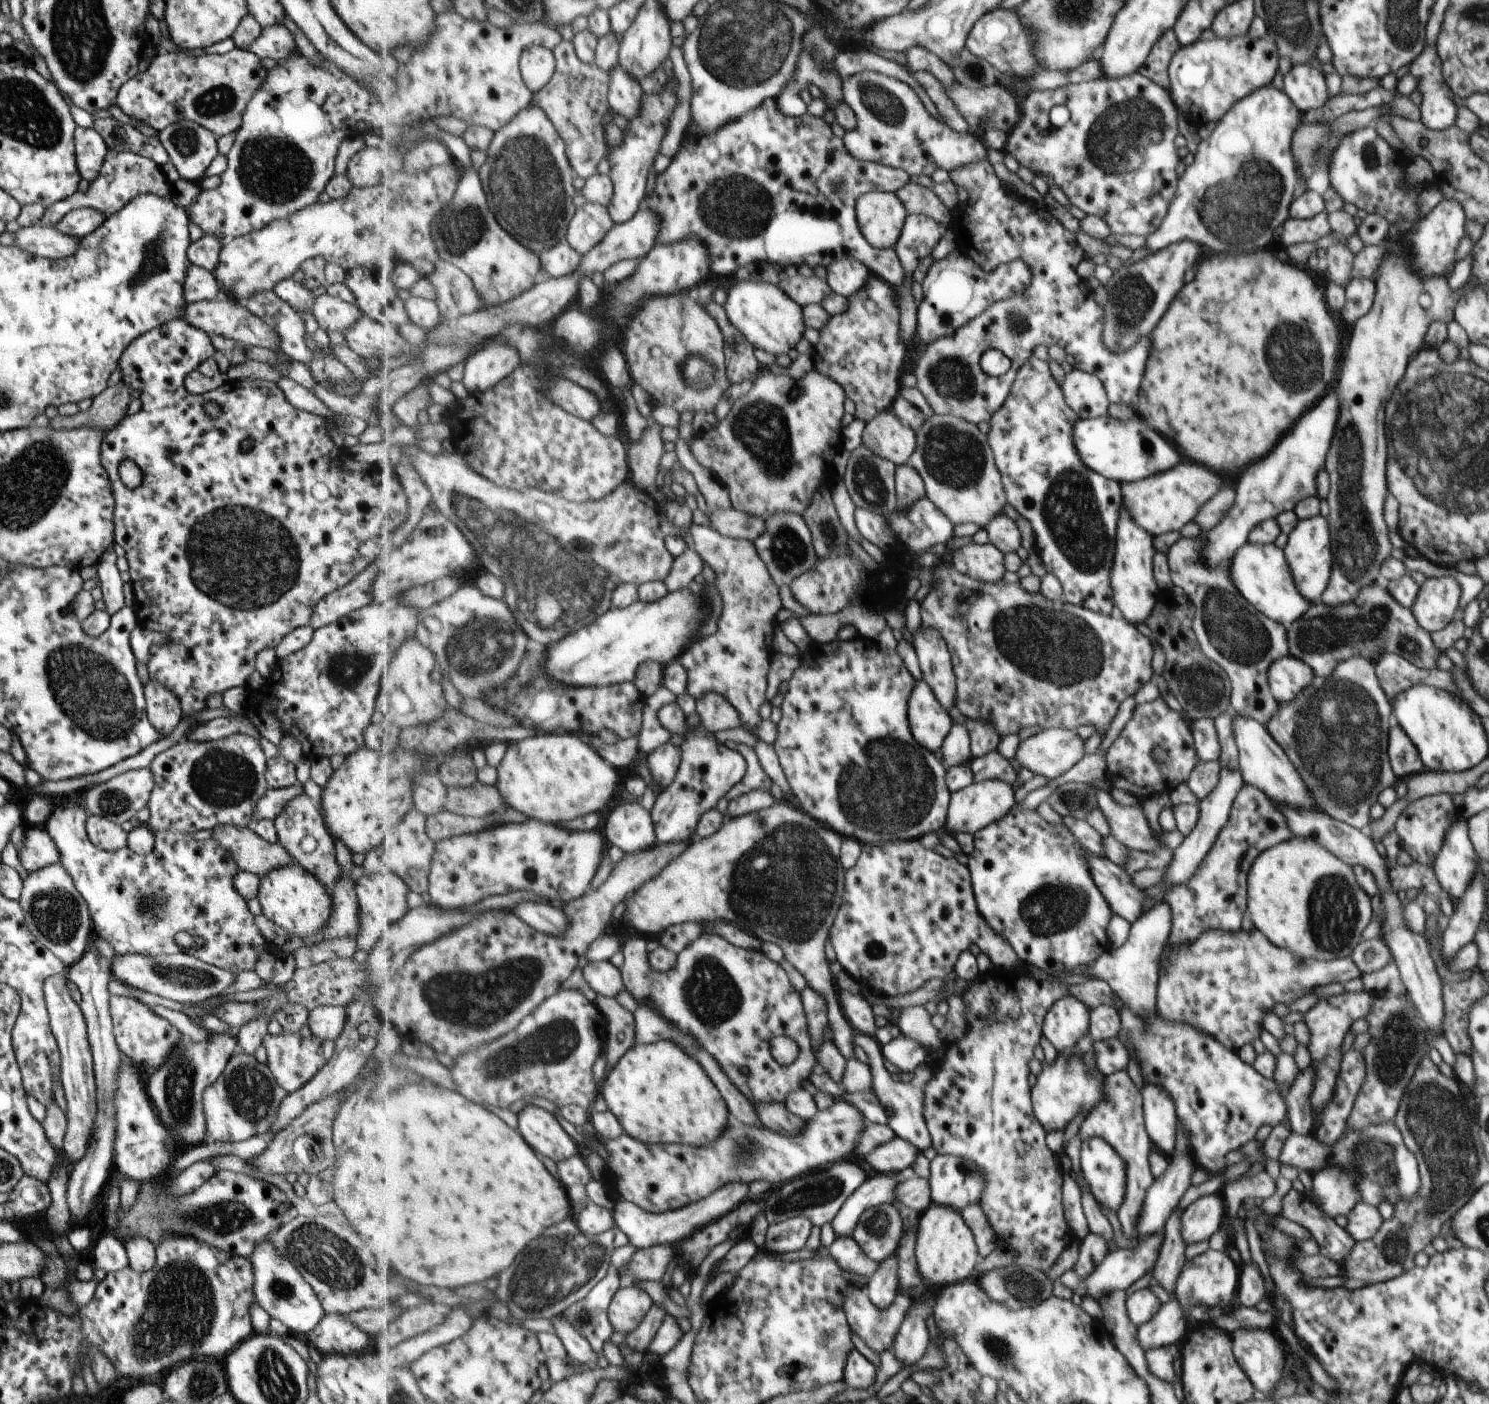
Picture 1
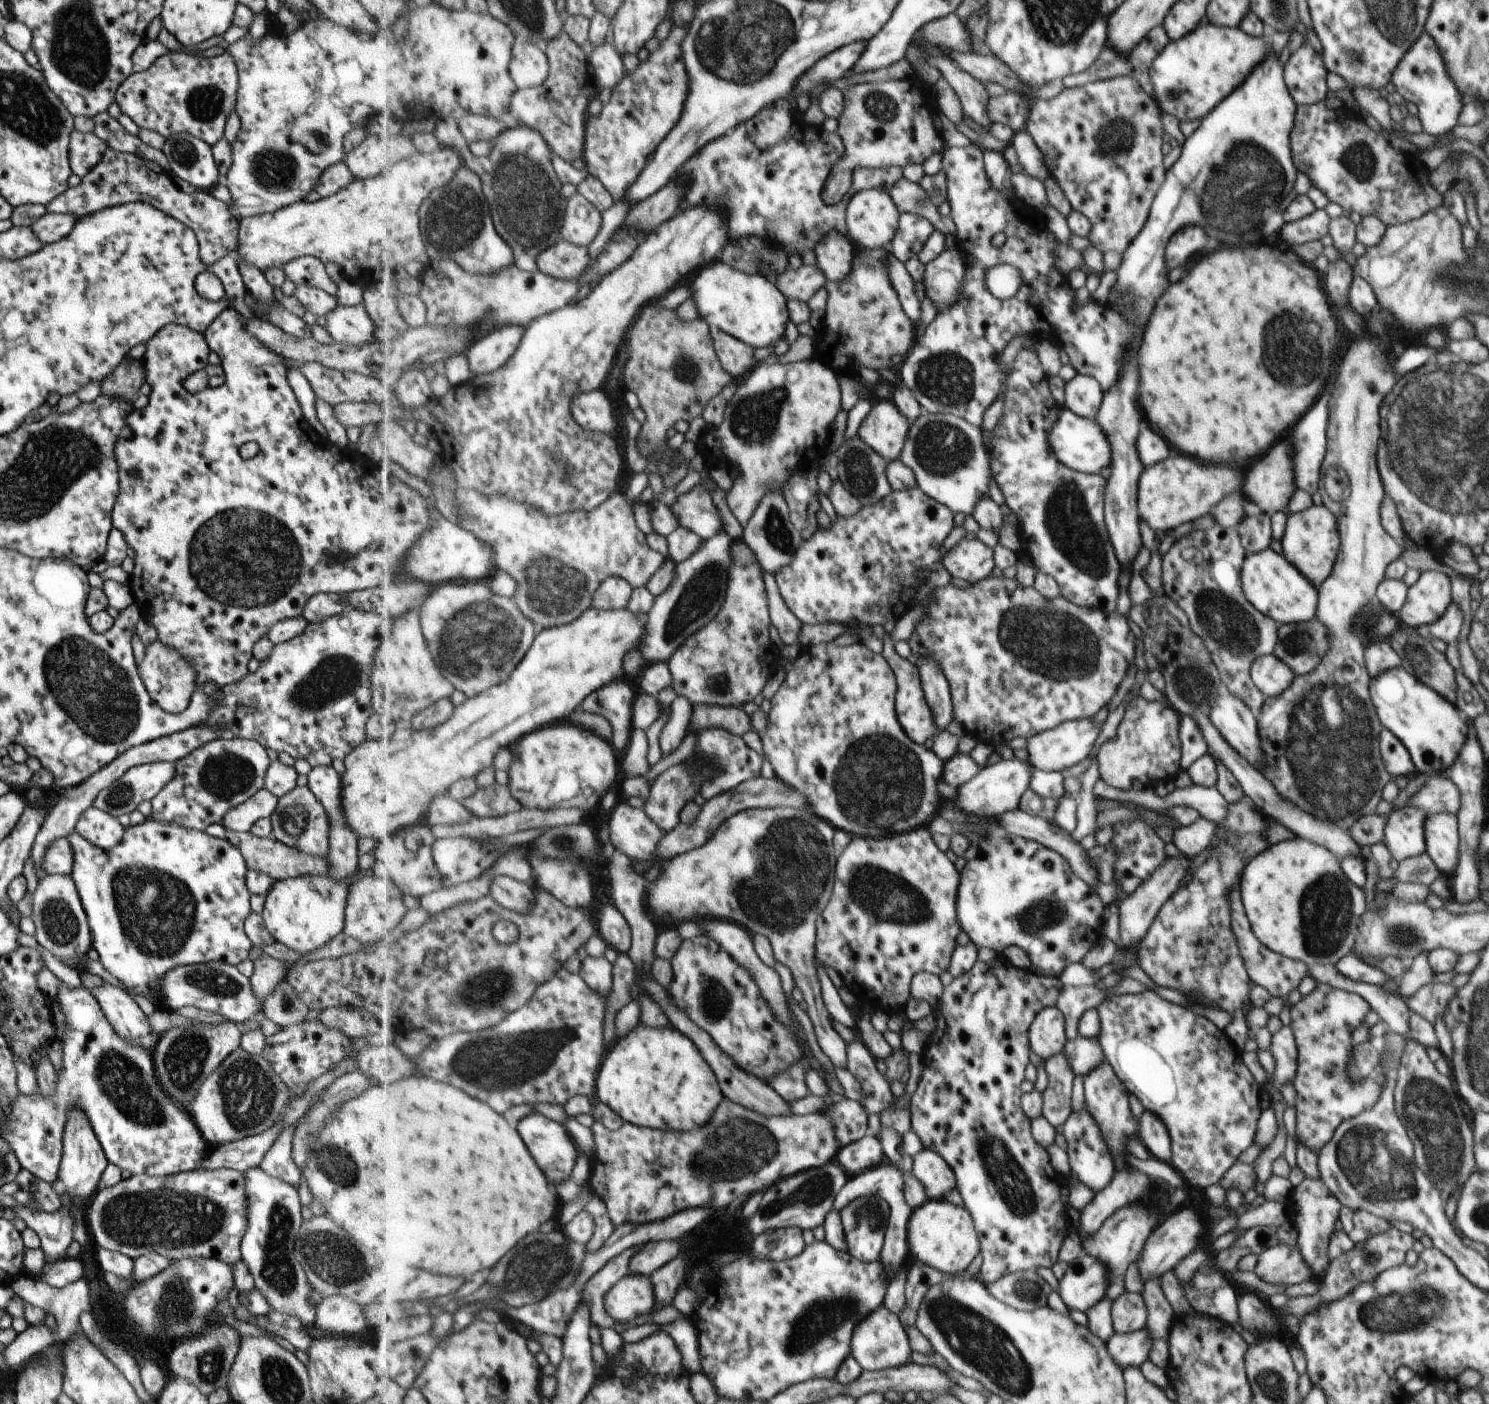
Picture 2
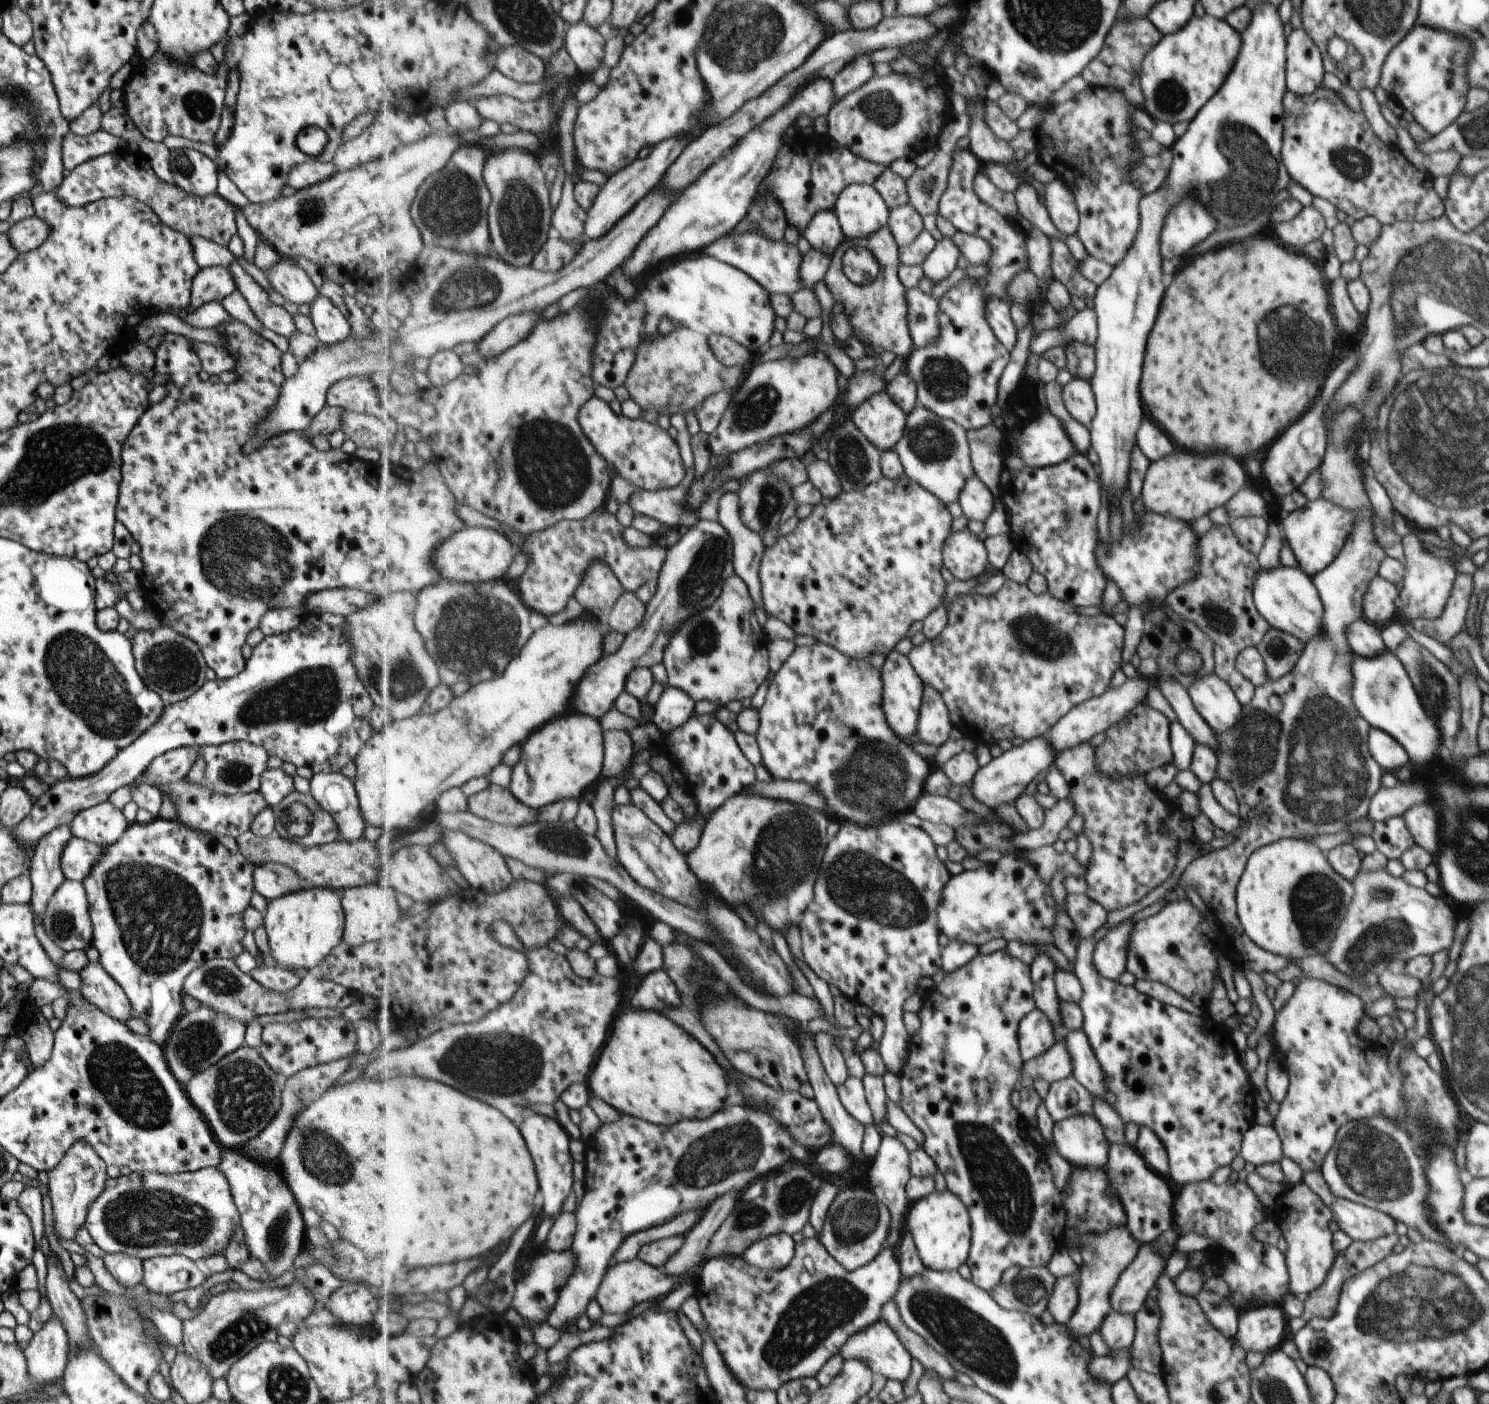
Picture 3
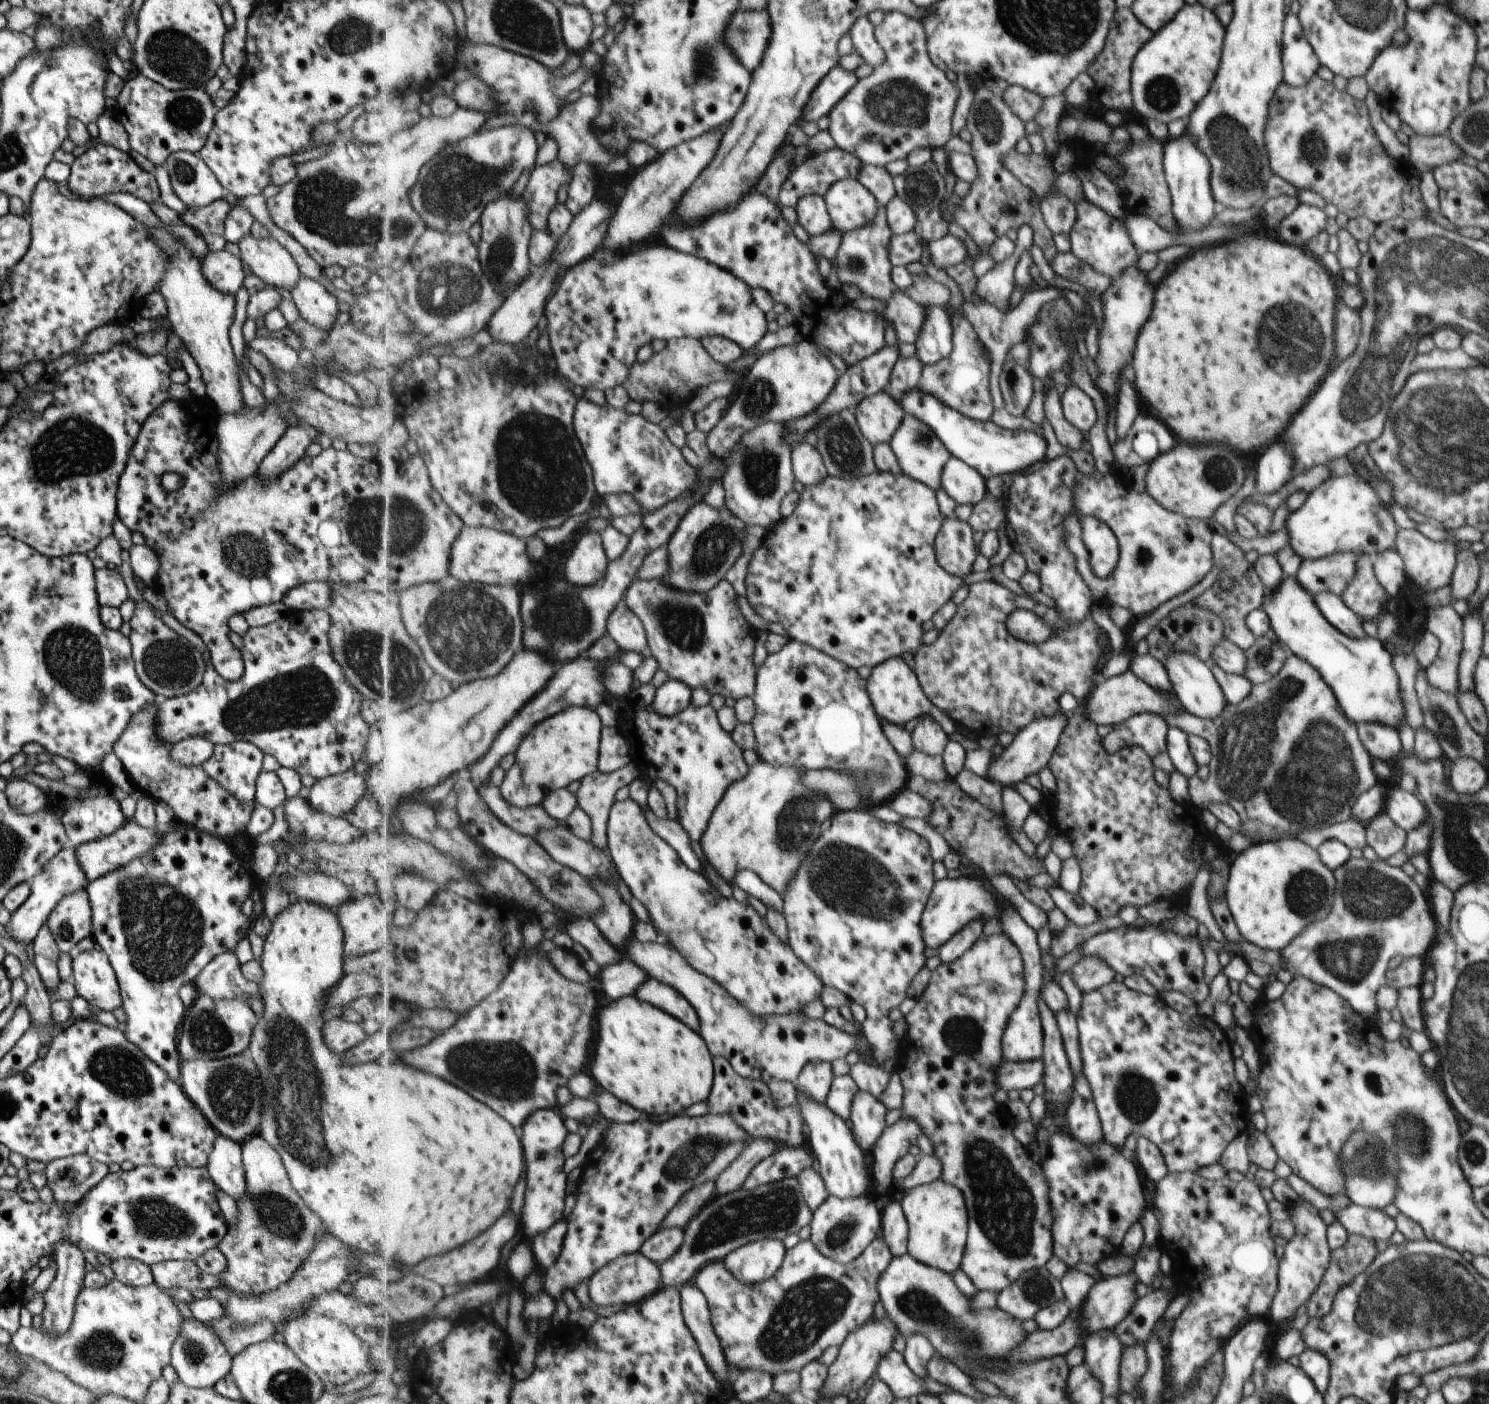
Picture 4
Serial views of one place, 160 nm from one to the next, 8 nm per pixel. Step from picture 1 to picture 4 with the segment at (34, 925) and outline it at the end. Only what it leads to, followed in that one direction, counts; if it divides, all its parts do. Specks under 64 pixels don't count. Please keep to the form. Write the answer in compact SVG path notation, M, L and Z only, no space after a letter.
M75 890L61 898L51 910L45 926L61 953L71 953L71 949L83 938L90 937L90 907L85 890Z

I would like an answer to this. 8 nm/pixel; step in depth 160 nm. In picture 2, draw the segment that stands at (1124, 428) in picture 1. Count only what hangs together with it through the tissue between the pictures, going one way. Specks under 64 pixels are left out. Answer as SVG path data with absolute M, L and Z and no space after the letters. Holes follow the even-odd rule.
M1065 409L1048 432L1050 453L1071 470L1087 474L1099 474L1112 465L1112 444L1095 419L1086 419ZM1143 418L1140 424L1134 447L1143 468L1147 468L1165 460L1169 456L1169 448L1165 446L1165 440L1155 434Z

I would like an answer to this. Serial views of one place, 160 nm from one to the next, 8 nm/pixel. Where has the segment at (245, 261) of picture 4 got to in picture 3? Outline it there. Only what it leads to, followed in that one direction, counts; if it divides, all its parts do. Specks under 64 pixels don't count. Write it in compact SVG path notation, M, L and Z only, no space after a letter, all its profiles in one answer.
M279 258L265 277L275 292L285 301L310 305L318 296L317 289L307 275L290 259Z

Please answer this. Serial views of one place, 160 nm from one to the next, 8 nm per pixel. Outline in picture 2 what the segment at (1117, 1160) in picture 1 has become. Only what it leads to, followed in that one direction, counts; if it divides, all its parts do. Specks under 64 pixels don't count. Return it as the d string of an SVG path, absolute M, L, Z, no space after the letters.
M1086 1110L1071 1111L1061 1126L1061 1132L1066 1140L1065 1152L1071 1173L1075 1173L1078 1182L1087 1186L1093 1193L1104 1189L1112 1180L1115 1168L1111 1162L1111 1151L1092 1116Z

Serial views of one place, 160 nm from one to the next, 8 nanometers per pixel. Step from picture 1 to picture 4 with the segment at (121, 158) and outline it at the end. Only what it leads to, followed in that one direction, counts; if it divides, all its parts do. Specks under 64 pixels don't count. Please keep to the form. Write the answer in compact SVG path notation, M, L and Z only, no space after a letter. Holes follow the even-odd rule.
M91 140L86 148L83 148L71 165L71 173L67 179L67 188L71 194L81 199L92 199L103 194L128 193L134 198L143 200L147 205L159 199L159 190L155 178L151 173L143 172L127 153L121 152L110 146L102 144L97 140ZM218 199L208 206L203 206L203 208L186 208L181 219L187 227L197 233L216 234L221 237L223 235L223 222L225 222L229 210L231 208L227 205L227 202Z

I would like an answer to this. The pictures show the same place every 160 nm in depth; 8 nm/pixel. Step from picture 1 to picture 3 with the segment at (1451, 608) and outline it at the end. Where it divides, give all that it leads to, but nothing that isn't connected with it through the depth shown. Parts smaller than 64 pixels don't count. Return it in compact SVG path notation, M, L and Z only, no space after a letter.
M1409 531L1402 539L1403 549L1406 560L1403 562L1405 574L1400 597L1397 601L1398 612L1405 616L1408 622L1415 619L1428 620L1436 619L1443 614L1444 606L1447 604L1448 597L1451 596L1452 585L1455 584L1456 573L1451 564L1454 560L1447 562L1445 558L1435 558L1427 551L1421 549L1422 541L1416 536L1415 532Z

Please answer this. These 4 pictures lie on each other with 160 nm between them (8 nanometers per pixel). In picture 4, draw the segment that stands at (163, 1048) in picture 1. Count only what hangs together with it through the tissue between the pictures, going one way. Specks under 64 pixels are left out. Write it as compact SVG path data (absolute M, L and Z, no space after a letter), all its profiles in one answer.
M92 949L75 954L71 957L71 971L71 982L76 996L83 998L89 1007L95 1006L100 1012L110 1012L121 1007L118 985L105 952Z

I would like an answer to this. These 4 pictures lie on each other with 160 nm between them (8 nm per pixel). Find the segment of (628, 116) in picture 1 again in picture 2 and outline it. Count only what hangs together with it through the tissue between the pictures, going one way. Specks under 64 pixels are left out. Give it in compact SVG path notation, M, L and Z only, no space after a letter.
M605 42L602 45L595 45L593 48L586 48L595 67L596 77L601 88L609 88L611 92L616 89L628 75L627 68L621 60L620 52L615 44Z

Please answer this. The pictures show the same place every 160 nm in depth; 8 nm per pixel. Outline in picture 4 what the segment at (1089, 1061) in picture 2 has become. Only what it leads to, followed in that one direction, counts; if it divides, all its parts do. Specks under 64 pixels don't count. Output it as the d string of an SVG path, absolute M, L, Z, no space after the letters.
M1043 1058L1033 1062L1006 1061L997 1070L997 1088L1006 1092L1010 1090L1021 1091L1043 1083L1045 1078L1045 1062Z

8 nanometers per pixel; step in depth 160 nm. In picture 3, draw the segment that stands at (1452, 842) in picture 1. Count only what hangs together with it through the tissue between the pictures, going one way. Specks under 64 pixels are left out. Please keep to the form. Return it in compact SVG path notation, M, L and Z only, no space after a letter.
M1418 804L1408 808L1402 816L1414 844L1436 857L1438 852L1438 814L1429 805Z

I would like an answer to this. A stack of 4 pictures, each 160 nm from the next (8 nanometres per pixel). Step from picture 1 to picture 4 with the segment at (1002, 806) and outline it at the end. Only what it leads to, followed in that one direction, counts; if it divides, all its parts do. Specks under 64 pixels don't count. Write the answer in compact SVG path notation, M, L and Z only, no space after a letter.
M1061 712L1056 715L1037 719L1015 735L1011 744L1000 754L989 768L989 778L1002 789L1013 787L1017 782L1024 782L1031 774L1038 775L1039 770L1045 769L1059 745L1060 734L1067 724L1067 717Z

